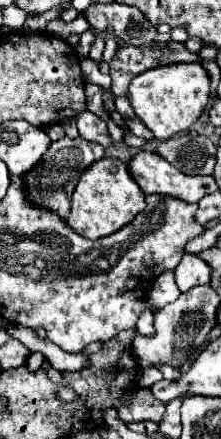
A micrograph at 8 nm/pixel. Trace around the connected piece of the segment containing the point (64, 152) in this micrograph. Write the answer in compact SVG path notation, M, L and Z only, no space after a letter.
M62 137L54 143L50 143L48 151L42 155L40 163L36 163L36 167L32 167L32 171L24 173L20 179L26 185L26 195L28 201L34 203L36 207L44 207L46 211L56 211L56 215L60 215L60 219L66 221L68 213L70 213L70 197L74 193L74 187L80 179L78 173L84 173L88 165L92 165L94 161L104 157L104 147L96 145L96 143L88 143L84 139L70 139L70 137Z

